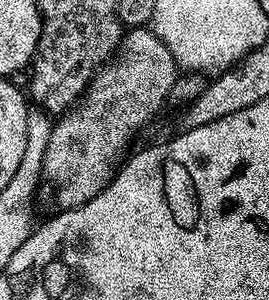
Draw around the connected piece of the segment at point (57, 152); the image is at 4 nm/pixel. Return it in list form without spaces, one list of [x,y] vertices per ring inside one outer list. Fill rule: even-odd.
[[[133,27],[126,34],[123,44],[120,47],[118,44],[117,58],[96,70],[95,77],[87,84],[82,99],[74,104],[71,110],[63,112],[54,120],[55,128],[48,133],[47,140],[42,144],[45,161],[41,179],[44,184],[51,186],[59,211],[80,207],[111,184],[115,172],[132,150],[131,142],[134,141],[135,134],[162,109],[163,102],[168,102],[175,80],[181,74],[180,68],[175,66],[173,53],[169,53],[165,41],[158,39],[154,31],[147,27]]]

